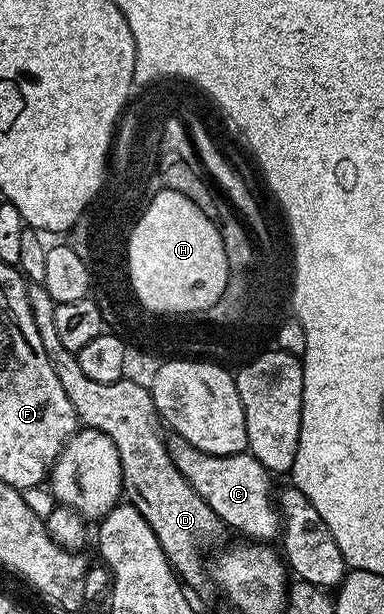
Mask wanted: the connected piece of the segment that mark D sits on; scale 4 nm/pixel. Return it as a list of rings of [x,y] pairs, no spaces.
[[[30,283],[27,298],[31,302],[31,318],[35,318],[35,330],[39,330],[39,338],[43,341],[43,350],[47,350],[47,358],[55,375],[63,385],[67,398],[71,398],[71,406],[75,406],[78,421],[84,427],[107,434],[107,438],[115,442],[115,450],[119,450],[123,492],[128,503],[134,504],[139,514],[143,514],[145,521],[153,527],[155,538],[159,538],[159,546],[163,546],[169,565],[178,577],[190,589],[199,587],[207,580],[205,555],[218,547],[216,544],[220,542],[221,535],[226,535],[227,529],[215,510],[211,510],[211,506],[207,506],[207,502],[195,494],[187,478],[179,474],[175,462],[171,462],[157,408],[153,405],[152,391],[146,385],[144,388],[129,380],[130,378],[110,384],[87,378],[79,366],[76,352],[63,346],[63,341],[55,330],[57,304],[51,294],[47,294],[45,285]]]

